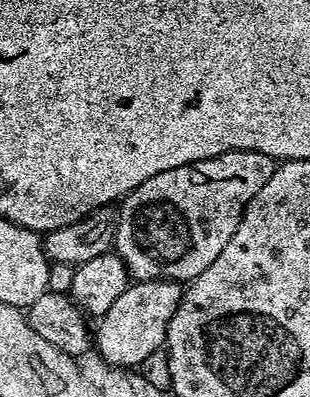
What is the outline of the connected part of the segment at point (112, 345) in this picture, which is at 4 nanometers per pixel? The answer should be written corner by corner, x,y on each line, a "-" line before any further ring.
140,280
131,283
97,321
99,322
98,332
96,328
92,336
92,344
96,352
98,348
99,354
108,363
115,364
118,368
130,368
133,364
134,367
140,366
144,362
144,358
148,358
148,354
159,351
165,345
168,322
172,318
172,314
176,314
183,291
183,285
176,280

